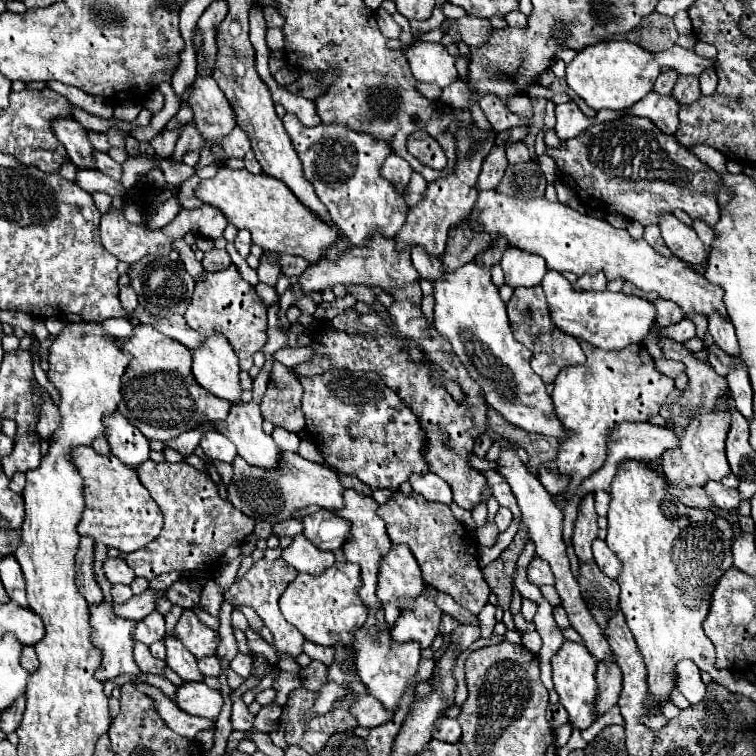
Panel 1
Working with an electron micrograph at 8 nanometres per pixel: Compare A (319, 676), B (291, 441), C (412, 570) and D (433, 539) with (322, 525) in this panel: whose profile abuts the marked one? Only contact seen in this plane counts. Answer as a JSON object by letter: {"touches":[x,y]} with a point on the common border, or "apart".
{"A":"apart","B":"apart","C":"apart","D":"apart"}

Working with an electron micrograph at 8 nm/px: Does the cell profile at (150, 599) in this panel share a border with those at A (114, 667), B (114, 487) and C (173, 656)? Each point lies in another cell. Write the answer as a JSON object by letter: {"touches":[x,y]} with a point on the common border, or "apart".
{"A":{"touches":[122,616]},"B":"apart","C":"apart"}

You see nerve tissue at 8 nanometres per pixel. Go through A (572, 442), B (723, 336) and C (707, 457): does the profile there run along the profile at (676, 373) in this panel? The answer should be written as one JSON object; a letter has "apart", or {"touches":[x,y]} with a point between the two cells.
{"A":{"touches":[665,374]},"B":"apart","C":{"touches":[685,368]}}

